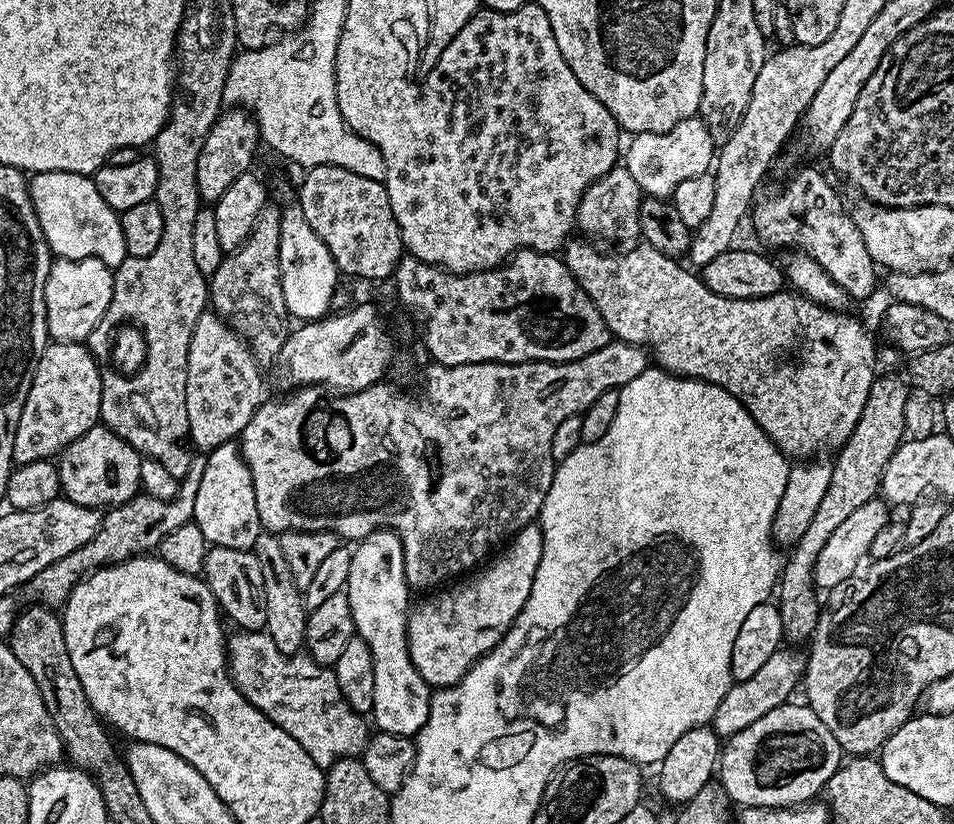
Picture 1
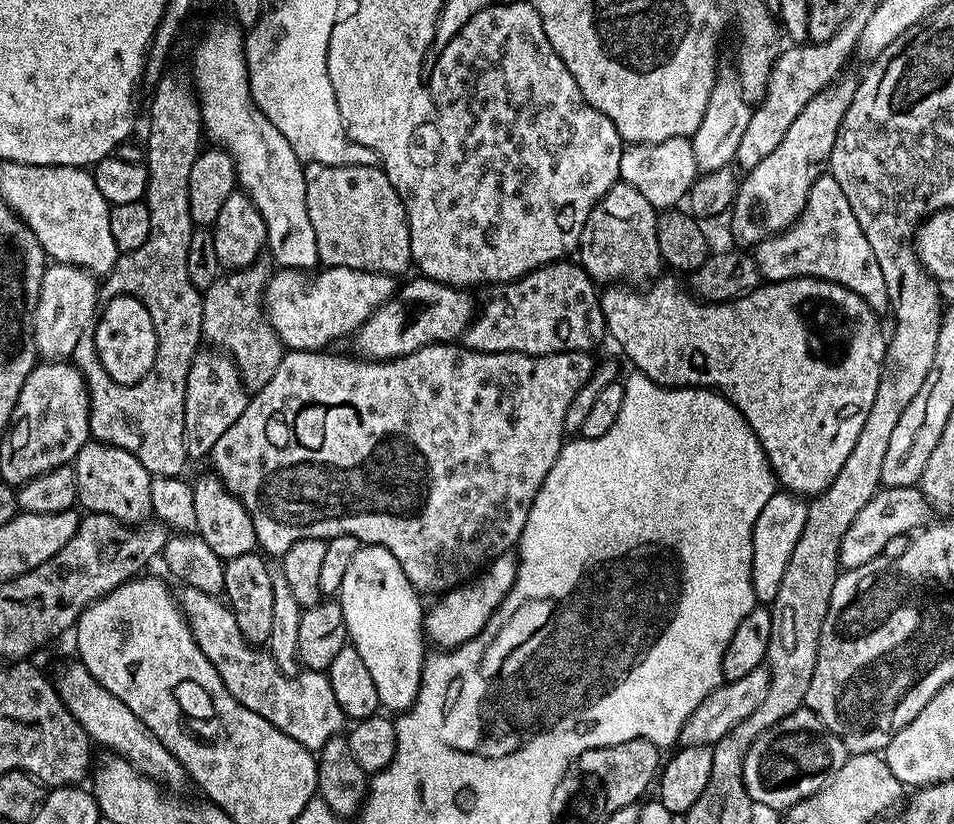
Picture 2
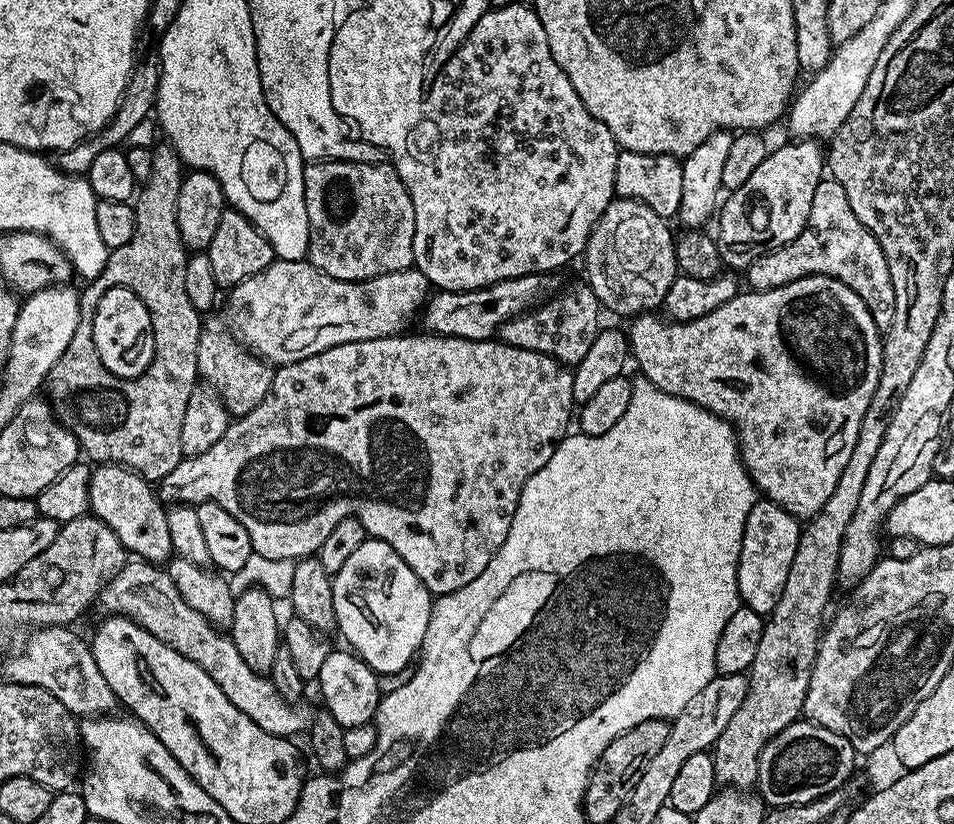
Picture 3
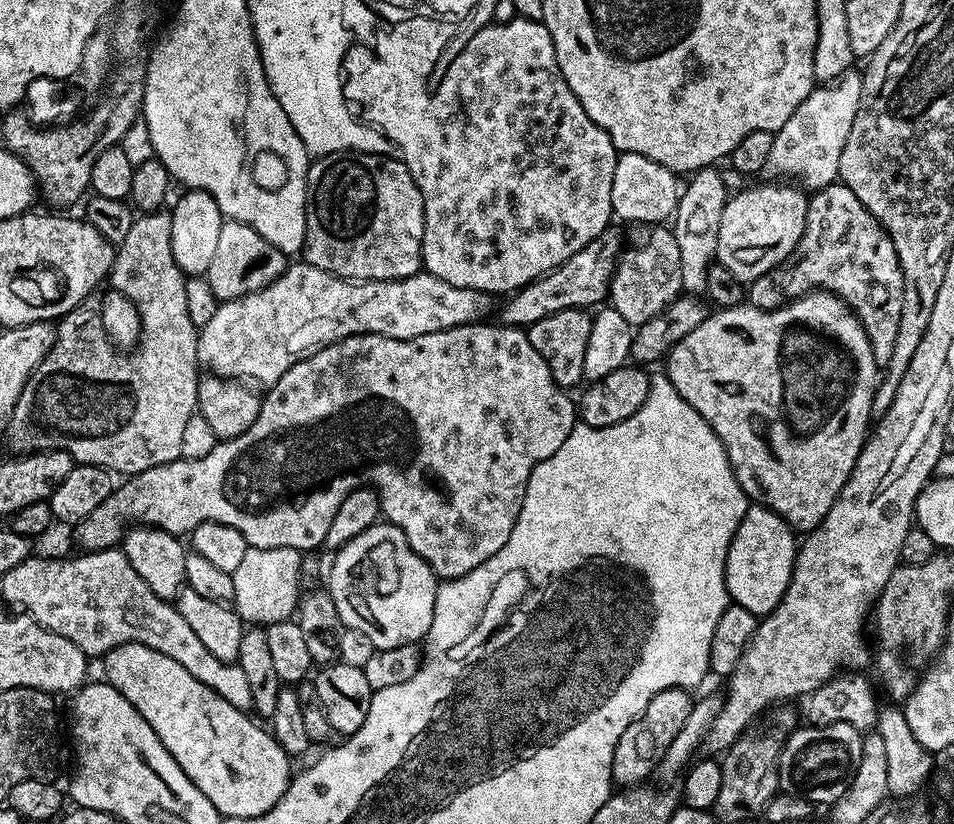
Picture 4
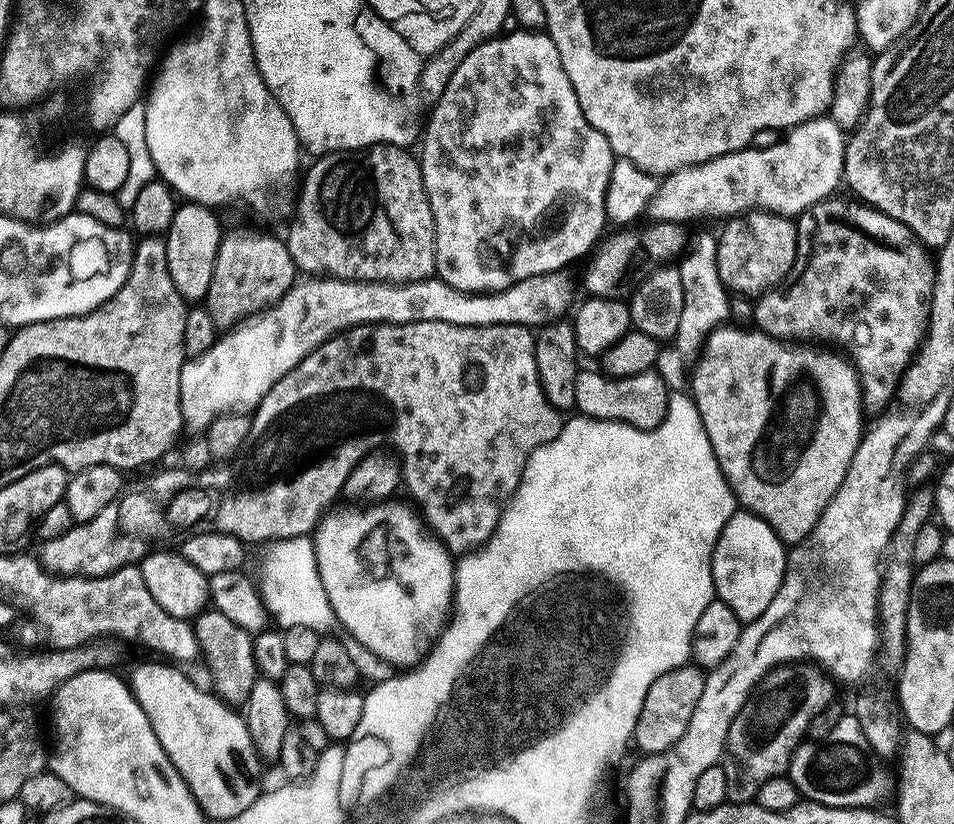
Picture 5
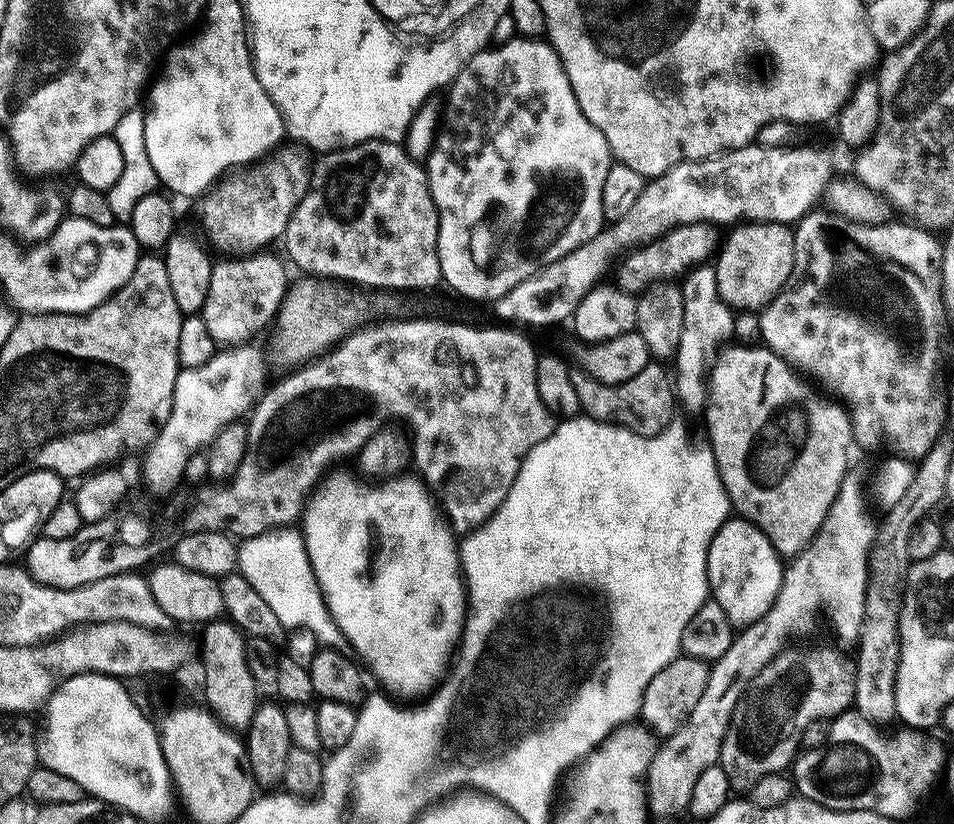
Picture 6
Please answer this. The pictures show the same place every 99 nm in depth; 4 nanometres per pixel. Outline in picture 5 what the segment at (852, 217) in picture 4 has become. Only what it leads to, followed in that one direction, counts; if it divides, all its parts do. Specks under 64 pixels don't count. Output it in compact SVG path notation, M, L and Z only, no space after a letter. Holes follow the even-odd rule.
M837 198L820 200L816 204L816 216L807 216L801 212L796 220L796 261L794 266L788 271L788 276L782 283L774 288L769 288L767 292L761 292L754 304L754 324L761 332L765 332L767 336L777 338L800 338L796 336L833 336L839 347L850 357L853 364L856 366L856 371L860 374L860 391L862 393L862 404L869 413L879 414L892 403L897 388L900 386L900 379L904 377L904 372L912 362L912 357L916 355L923 339L924 333L928 331L928 314L930 311L930 301L932 299L932 282L934 279L934 270L930 265L930 260L926 258L926 249L923 244L919 248L916 245L920 242L912 244L916 239L909 231L903 231L900 237L887 236L886 233L873 227L871 232L868 232L869 223L854 218L846 218L852 216L852 212L865 212L868 205L855 199L847 198L848 200L836 200ZM829 210L840 210L840 216L826 216Z

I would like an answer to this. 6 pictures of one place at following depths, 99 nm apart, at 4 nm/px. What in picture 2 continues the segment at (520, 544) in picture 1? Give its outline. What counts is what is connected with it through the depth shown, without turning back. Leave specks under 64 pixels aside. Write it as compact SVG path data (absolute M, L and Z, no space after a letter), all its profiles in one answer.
M512 554L497 556L475 578L443 593L433 608L424 614L424 634L429 641L436 643L440 650L451 650L472 640L486 626L486 622L496 613L505 594L516 580L517 557Z

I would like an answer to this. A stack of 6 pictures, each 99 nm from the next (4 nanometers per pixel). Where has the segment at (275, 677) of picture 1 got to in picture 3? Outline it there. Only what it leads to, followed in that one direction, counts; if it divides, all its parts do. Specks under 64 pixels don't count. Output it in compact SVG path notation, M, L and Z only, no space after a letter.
M139 558L129 559L128 563L122 566L122 570L118 570L118 574L114 574L114 578L105 583L104 591L98 597L98 604L99 607L105 608L108 616L125 616L127 620L132 620L150 634L154 634L154 638L178 650L178 654L190 658L190 662L198 662L198 666L202 666L202 670L206 670L206 674L210 674L210 678L218 682L218 690L222 690L222 694L226 694L226 698L230 698L230 702L234 702L234 706L238 706L238 710L242 710L242 714L246 714L250 722L262 726L262 730L285 738L296 738L299 732L309 731L314 715L313 709L291 704L286 698L282 698L282 694L278 694L278 690L265 673L250 670L250 666L246 666L246 661L242 659L242 654L238 654L238 646L234 646L231 635L224 633L223 636L203 616L205 613L197 605L188 604L180 585L170 578L170 574L163 567L149 564L147 560Z

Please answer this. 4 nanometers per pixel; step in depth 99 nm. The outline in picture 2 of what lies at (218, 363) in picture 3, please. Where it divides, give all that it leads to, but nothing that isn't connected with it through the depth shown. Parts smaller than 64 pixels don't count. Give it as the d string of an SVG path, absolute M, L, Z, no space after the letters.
M257 262L245 268L225 271L214 286L202 292L202 337L207 343L208 340L212 343L209 345L213 349L232 358L242 382L249 390L266 386L266 382L274 378L278 362L282 362L286 351L274 326L268 324L263 294L269 275L270 268L264 262Z

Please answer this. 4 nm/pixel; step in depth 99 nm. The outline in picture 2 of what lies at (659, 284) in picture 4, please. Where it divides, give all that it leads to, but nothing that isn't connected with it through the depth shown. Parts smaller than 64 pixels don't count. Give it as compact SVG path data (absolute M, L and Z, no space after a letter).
M616 181L588 215L578 245L580 267L593 281L604 286L612 286L617 282L640 286L659 277L662 261L656 237L657 215L657 209L636 188L624 181Z

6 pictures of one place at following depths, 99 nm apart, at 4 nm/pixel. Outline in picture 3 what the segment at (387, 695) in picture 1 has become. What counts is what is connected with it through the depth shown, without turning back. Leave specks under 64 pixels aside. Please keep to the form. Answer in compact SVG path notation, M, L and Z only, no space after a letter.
M366 538L358 550L347 560L346 566L334 574L334 614L339 635L344 635L367 664L381 677L387 678L391 672L400 672L421 651L426 626L432 617L434 597L427 586L402 562L398 550L381 540Z

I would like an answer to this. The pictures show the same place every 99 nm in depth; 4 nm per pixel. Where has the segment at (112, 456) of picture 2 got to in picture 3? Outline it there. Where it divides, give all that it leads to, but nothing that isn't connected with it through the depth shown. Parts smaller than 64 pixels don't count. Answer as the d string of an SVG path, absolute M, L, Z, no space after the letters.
M100 464L93 467L90 478L90 512L106 522L114 534L118 534L118 542L122 542L122 546L133 557L157 566L173 559L170 526L166 526L168 508L162 503L157 489L134 469L122 464Z

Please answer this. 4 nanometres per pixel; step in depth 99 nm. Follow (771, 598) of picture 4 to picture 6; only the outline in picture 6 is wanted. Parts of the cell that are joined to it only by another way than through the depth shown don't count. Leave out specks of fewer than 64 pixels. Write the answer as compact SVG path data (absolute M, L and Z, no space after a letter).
M729 518L714 534L708 551L708 587L711 599L722 606L729 625L755 624L770 610L780 593L785 565L772 543L749 520Z

